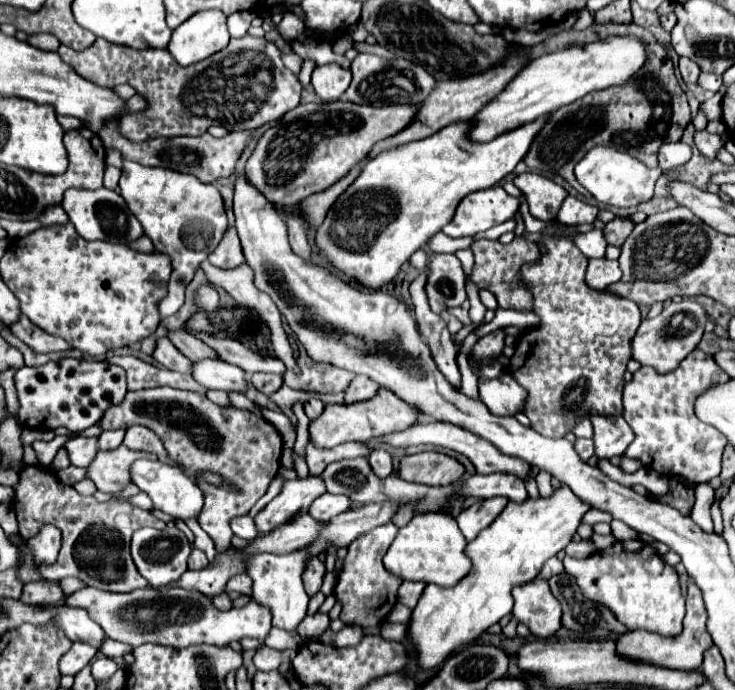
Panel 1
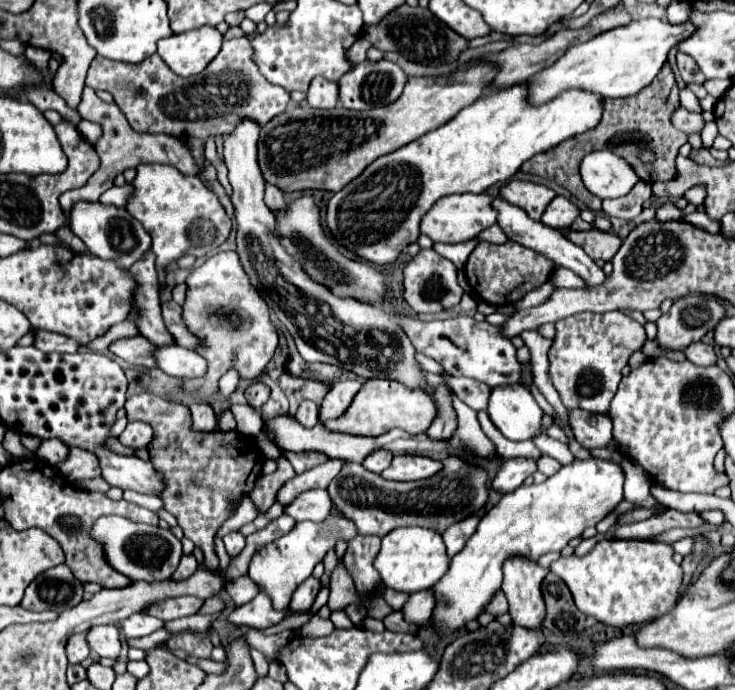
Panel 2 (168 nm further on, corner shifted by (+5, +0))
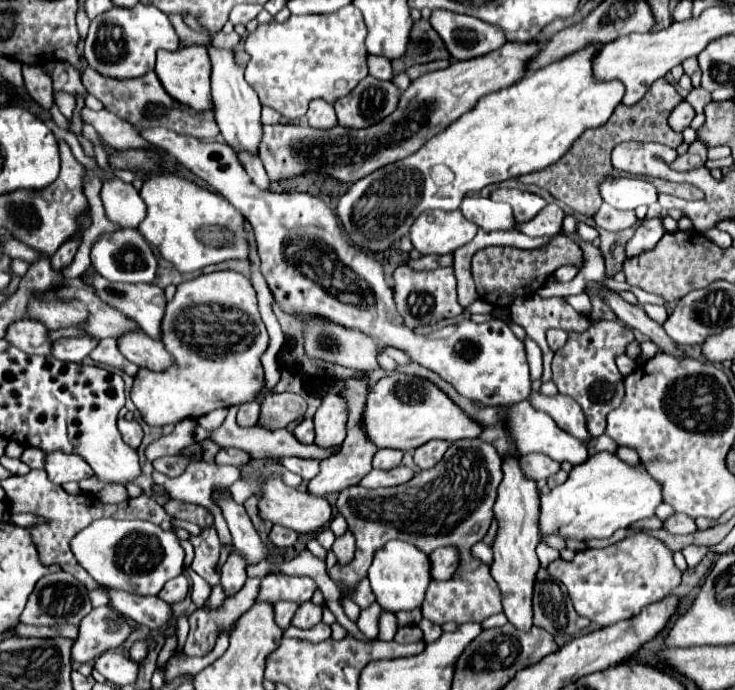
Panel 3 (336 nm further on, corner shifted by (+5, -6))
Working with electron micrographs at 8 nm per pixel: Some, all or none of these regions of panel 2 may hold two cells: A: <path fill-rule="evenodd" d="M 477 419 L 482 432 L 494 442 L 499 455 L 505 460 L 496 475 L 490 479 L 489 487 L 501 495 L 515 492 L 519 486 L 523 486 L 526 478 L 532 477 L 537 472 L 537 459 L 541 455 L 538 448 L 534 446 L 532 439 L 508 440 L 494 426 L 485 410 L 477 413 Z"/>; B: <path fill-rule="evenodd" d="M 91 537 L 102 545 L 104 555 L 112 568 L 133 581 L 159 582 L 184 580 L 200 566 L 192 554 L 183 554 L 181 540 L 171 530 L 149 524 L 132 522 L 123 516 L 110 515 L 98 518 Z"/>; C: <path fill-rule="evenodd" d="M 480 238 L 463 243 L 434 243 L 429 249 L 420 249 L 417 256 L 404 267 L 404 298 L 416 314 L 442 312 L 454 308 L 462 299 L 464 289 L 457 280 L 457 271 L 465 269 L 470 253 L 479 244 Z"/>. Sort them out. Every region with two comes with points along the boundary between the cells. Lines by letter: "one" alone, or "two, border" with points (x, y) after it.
A: two, border (504, 459), (512, 457), (531, 457), (536, 459)
B: two, border (183, 554), (171, 574), (171, 578)
C: two, border (432, 249), (447, 257), (458, 269)

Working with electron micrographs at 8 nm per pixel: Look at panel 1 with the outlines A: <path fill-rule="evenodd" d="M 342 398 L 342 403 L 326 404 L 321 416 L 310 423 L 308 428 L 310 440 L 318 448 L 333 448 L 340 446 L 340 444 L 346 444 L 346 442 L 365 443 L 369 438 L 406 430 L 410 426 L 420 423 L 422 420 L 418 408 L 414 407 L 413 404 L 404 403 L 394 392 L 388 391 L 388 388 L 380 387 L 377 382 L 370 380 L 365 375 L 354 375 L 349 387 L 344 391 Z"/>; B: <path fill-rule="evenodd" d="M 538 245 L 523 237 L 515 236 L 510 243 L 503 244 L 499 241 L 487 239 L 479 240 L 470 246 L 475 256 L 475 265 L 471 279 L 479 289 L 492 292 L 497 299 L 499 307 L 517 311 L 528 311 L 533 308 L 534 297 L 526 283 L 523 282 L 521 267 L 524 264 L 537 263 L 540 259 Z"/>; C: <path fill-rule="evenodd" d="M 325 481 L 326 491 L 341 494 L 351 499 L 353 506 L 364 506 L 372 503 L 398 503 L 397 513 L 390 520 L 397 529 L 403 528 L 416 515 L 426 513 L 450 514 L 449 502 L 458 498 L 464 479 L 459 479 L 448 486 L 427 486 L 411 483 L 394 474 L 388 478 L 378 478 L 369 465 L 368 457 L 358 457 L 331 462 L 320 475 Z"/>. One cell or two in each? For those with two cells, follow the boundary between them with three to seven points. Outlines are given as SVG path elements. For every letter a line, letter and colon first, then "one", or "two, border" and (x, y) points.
A: two, border (380, 387), (368, 399), (361, 399), (348, 404), (343, 402)
B: one
C: one

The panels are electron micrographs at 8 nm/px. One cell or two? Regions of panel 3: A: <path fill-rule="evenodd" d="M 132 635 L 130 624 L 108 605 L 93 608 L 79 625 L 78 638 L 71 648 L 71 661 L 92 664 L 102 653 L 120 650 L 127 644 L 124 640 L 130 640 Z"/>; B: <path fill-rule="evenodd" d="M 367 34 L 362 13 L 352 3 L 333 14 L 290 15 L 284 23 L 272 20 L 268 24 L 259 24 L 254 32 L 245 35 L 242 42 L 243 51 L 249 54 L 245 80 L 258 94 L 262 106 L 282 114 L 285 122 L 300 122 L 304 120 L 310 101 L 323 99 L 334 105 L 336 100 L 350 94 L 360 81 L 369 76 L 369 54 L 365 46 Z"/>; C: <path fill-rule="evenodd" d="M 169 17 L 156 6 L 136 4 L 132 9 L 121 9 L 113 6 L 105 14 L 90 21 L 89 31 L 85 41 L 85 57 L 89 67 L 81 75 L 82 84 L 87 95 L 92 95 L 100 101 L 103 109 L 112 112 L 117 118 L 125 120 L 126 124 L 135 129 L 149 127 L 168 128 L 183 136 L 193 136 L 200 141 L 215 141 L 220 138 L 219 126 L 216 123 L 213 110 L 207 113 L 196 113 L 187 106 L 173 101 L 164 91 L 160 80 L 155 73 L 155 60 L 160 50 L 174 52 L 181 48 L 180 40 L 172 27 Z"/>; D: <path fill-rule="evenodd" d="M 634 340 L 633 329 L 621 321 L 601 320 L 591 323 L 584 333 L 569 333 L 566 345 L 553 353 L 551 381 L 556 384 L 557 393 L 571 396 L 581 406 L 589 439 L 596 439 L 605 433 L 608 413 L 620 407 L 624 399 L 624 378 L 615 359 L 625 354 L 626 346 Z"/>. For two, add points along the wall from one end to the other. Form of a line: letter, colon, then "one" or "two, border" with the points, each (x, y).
A: one
B: one
C: two, border (89, 67), (91, 66), (104, 76), (118, 79), (139, 77), (148, 71), (154, 71)
D: one

